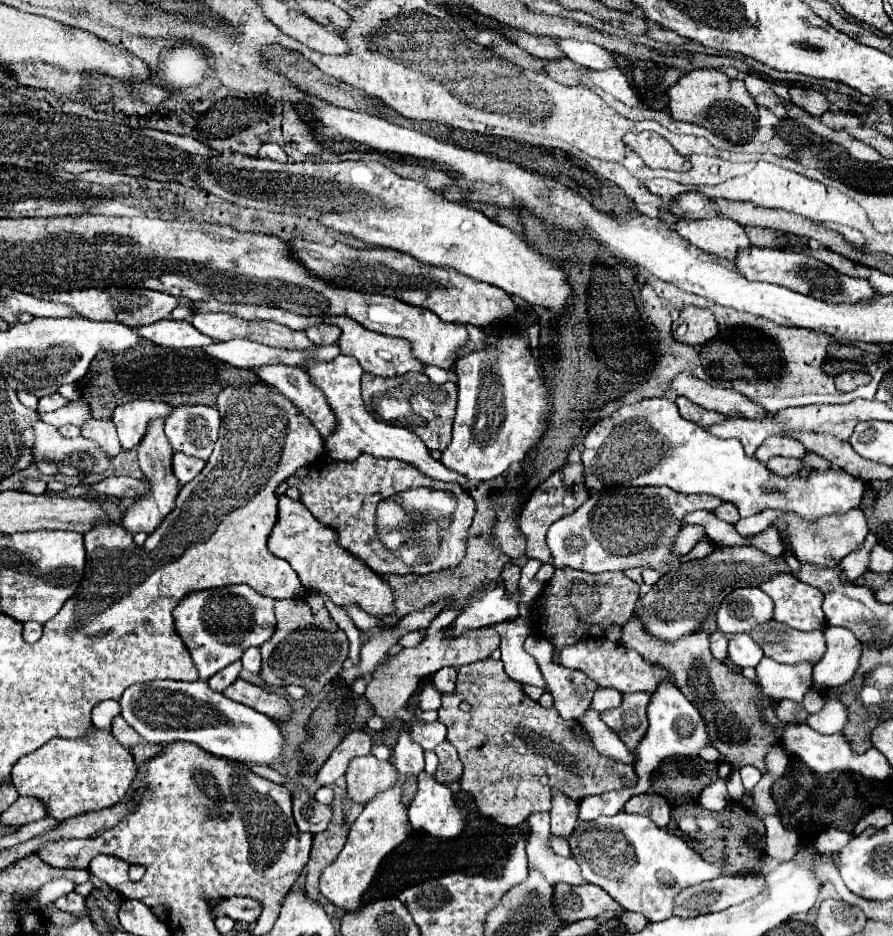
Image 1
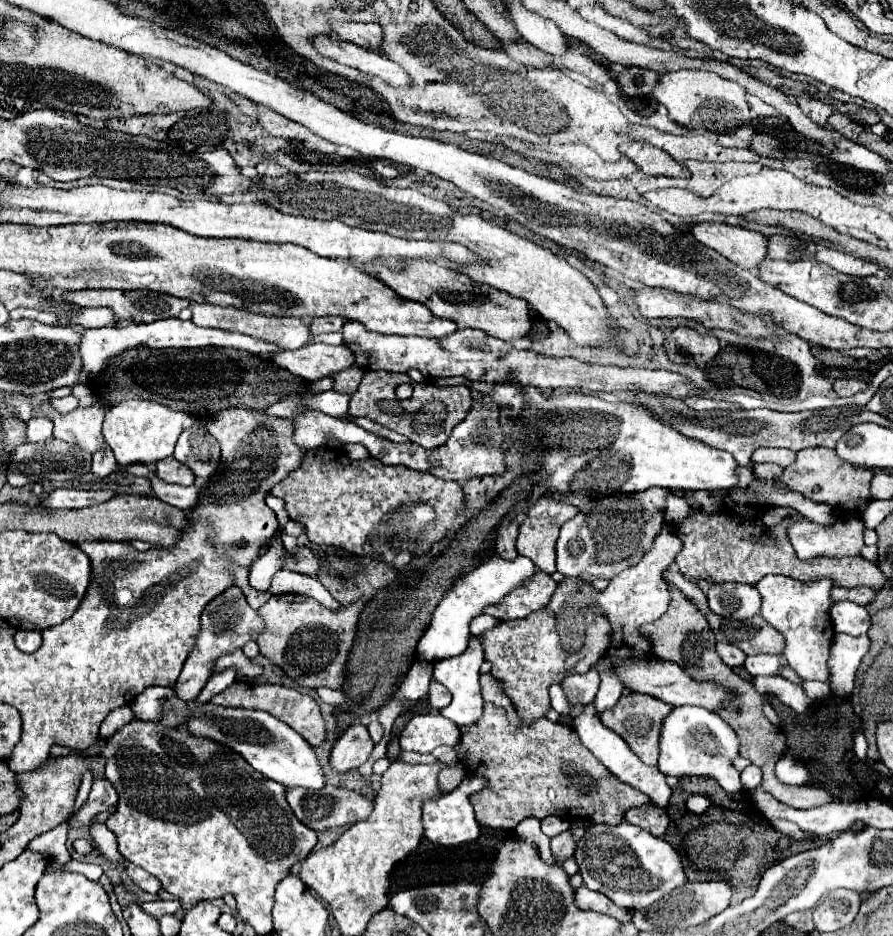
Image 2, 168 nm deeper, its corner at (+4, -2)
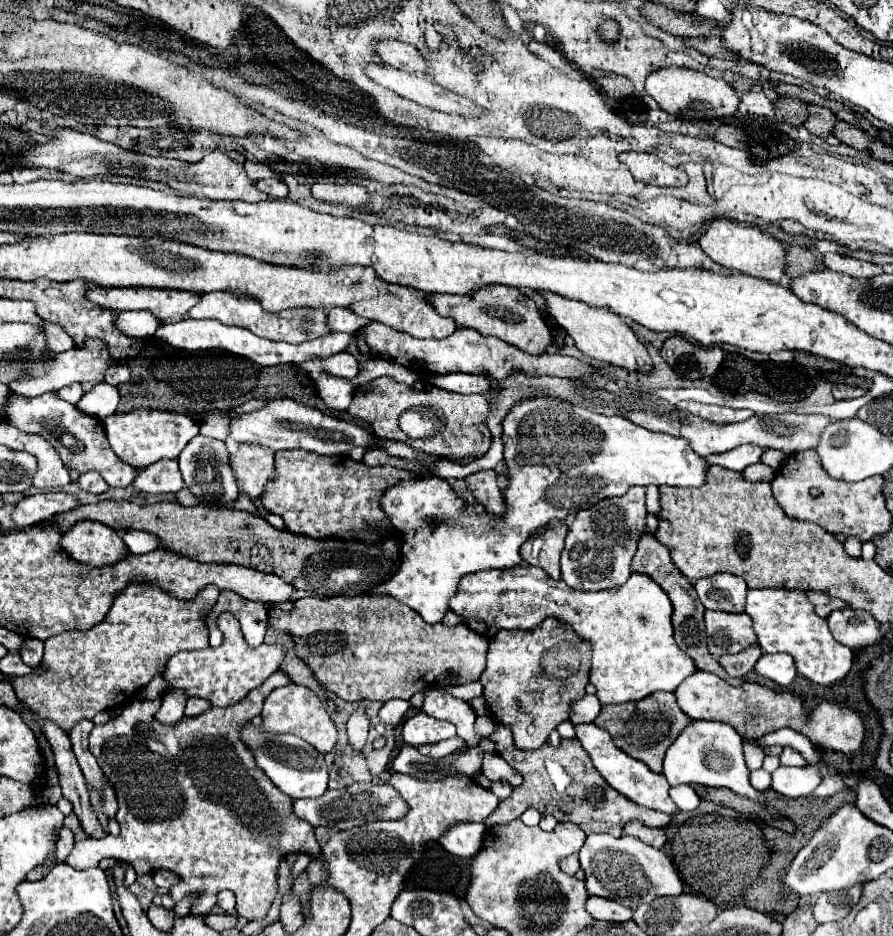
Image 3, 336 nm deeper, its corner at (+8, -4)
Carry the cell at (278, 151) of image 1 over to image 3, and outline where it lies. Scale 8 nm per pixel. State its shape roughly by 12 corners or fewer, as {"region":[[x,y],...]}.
{"region":[[281,178],[255,182],[269,196],[287,196],[287,184]]}

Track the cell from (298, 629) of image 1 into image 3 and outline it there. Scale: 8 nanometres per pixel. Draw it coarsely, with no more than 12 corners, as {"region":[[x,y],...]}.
{"region":[[379,594],[269,608],[343,700],[479,680],[487,638]]}

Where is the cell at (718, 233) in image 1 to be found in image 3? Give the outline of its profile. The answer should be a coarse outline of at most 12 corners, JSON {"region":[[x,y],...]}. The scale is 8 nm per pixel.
{"region":[[717,218],[699,246],[717,264],[779,282],[783,244]]}

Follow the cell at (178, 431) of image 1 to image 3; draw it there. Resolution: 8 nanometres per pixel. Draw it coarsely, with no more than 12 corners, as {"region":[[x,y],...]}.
{"region":[[197,434],[179,454],[187,488],[205,504],[235,502],[225,442]]}

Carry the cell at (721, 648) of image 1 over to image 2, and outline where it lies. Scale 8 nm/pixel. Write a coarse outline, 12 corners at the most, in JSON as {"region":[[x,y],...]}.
{"region":[[717,644],[717,654],[729,668],[743,666],[747,654],[737,646]]}

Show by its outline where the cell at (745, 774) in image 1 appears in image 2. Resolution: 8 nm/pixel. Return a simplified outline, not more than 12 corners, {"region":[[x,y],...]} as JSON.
{"region":[[747,766],[741,782],[747,790],[761,784],[761,770]]}

